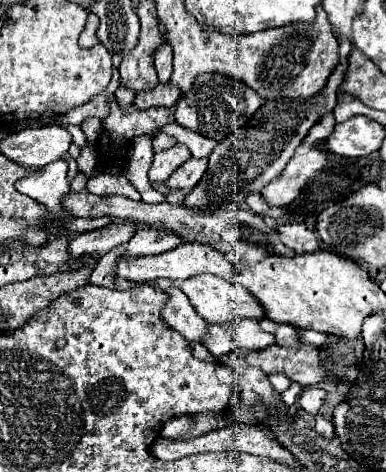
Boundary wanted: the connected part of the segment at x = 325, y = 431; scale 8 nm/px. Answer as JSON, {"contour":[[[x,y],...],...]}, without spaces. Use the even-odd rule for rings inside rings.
{"contour":[[[316,415],[315,422],[315,429],[318,434],[328,440],[332,440],[336,437],[331,421],[324,419],[324,417],[321,415]]]}

